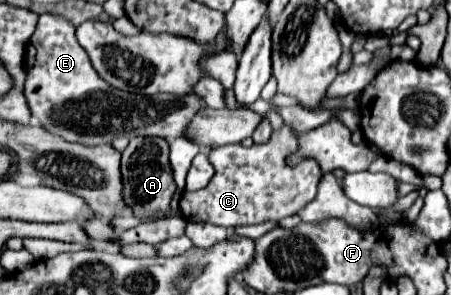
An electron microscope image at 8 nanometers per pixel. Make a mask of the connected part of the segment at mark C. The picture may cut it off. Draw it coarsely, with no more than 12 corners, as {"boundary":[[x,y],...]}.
{"boundary":[[283,127],[265,145],[207,151],[215,175],[185,191],[187,221],[281,221],[317,195],[315,161]]}

